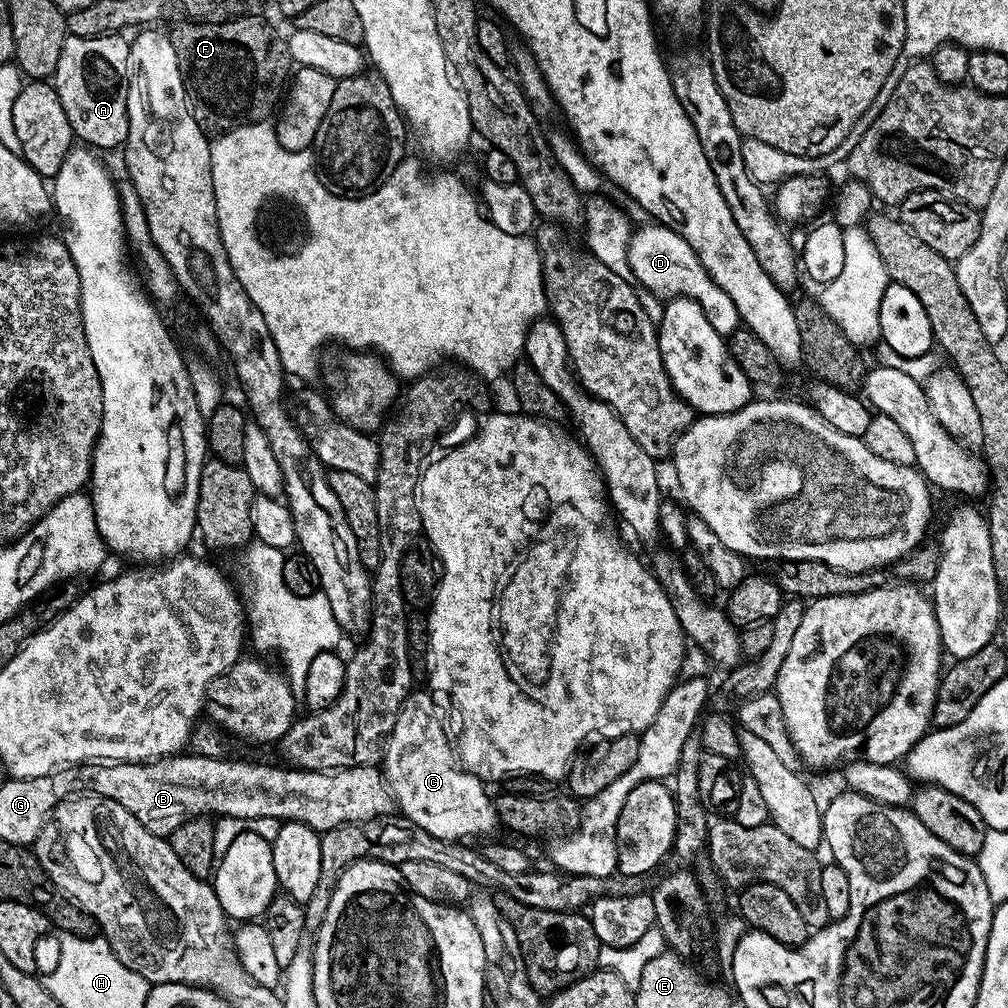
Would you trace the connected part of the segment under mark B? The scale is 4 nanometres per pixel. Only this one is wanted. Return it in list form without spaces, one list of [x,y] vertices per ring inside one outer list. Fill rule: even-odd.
[[[177,754],[151,762],[88,762],[83,765],[82,775],[85,789],[118,802],[123,808],[130,810],[130,814],[134,814],[134,818],[138,818],[138,822],[142,822],[146,830],[165,838],[187,820],[204,818],[209,814],[216,818],[229,816],[246,820],[274,818],[281,822],[305,824],[322,834],[334,826],[361,824],[367,820],[387,817],[391,813],[388,811],[393,811],[394,808],[392,793],[384,783],[383,771],[370,764],[339,768],[336,772],[313,772],[299,766],[275,768],[272,764],[251,764],[248,760],[232,759],[215,760]]]

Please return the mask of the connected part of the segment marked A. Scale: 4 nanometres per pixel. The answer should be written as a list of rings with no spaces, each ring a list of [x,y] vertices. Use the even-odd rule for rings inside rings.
[[[120,34],[111,36],[99,36],[98,38],[78,38],[77,36],[67,36],[62,46],[62,54],[58,57],[58,66],[54,77],[54,87],[58,98],[62,102],[62,110],[66,110],[66,118],[70,118],[73,137],[81,145],[87,146],[92,150],[101,150],[100,148],[119,149],[128,141],[128,45],[127,39]]]

